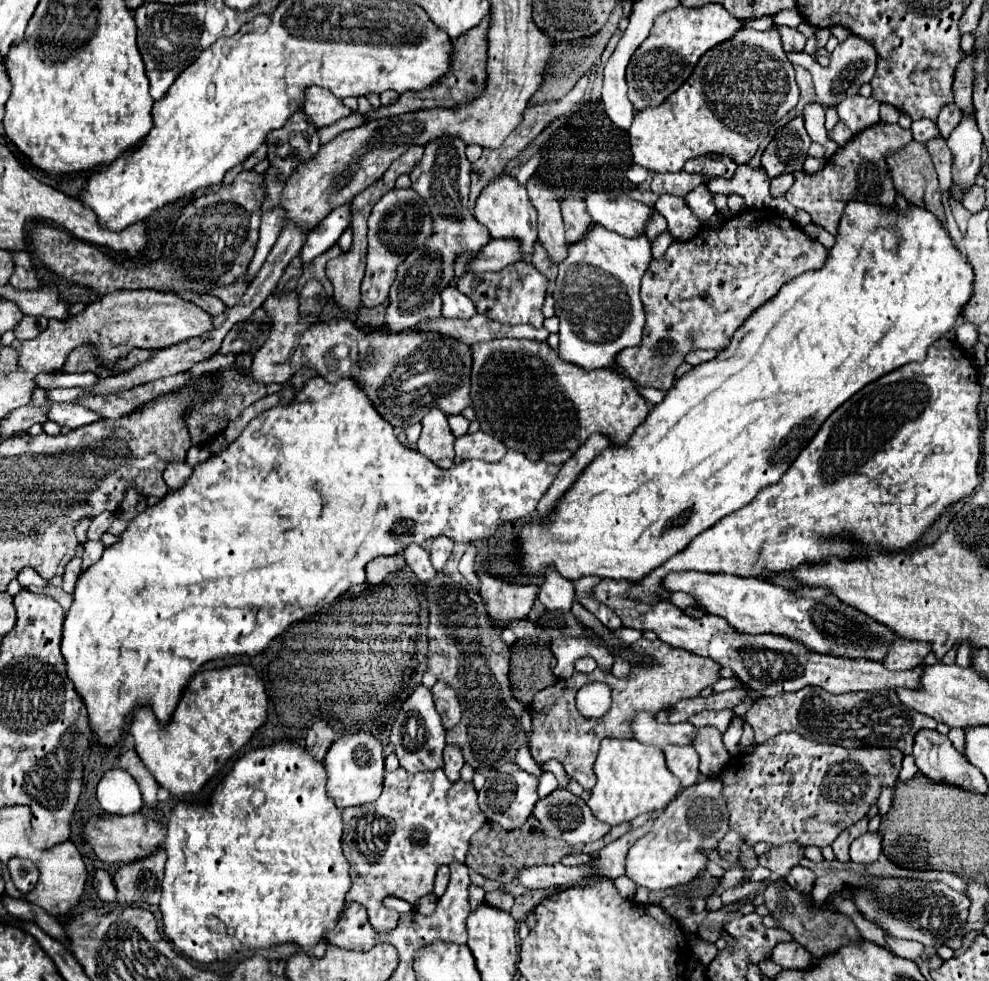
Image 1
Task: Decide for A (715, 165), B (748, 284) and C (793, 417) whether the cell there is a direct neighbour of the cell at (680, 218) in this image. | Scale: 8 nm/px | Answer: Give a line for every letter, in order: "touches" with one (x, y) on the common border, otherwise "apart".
A: apart
B: touches (689, 238)
C: apart

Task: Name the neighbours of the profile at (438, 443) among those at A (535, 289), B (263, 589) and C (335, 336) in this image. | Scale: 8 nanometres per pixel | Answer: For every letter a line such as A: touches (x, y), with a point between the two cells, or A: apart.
A: apart
B: touches (432, 461)
C: touches (430, 410)

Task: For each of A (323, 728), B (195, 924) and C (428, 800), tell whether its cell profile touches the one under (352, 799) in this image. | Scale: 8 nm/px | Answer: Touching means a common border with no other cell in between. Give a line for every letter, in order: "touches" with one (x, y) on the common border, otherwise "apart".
A: touches (329, 747)
B: touches (326, 788)
C: touches (369, 802)

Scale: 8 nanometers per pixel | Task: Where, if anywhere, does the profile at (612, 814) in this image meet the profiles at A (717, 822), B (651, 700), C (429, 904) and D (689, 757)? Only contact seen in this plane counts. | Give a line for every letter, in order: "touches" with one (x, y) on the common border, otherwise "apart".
A: touches (670, 804)
B: touches (598, 752)
C: apart
D: touches (670, 770)

